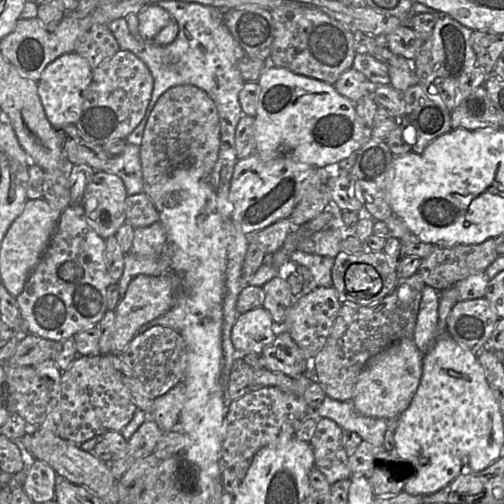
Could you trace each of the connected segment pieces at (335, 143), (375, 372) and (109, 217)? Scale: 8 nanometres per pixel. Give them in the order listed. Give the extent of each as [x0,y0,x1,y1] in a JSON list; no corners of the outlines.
[[254,65,371,168],[351,338,424,420],[82,171,128,239]]

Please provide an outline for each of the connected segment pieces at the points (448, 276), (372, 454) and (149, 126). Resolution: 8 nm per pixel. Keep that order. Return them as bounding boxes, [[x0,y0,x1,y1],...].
[[418,238,498,292],[348,441,395,478],[140,84,220,214]]

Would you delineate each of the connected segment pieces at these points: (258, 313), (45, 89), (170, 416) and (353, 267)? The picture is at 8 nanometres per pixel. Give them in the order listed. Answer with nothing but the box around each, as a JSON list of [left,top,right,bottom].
[[231,307,277,356],[37,52,92,129],[148,382,184,432],[344,263,383,299]]

